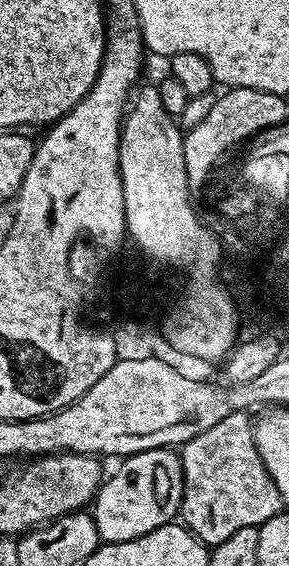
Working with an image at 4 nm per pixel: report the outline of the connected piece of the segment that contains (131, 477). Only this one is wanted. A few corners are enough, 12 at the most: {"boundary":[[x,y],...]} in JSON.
{"boundary":[[176,449],[126,457],[91,503],[102,543],[178,517]]}

